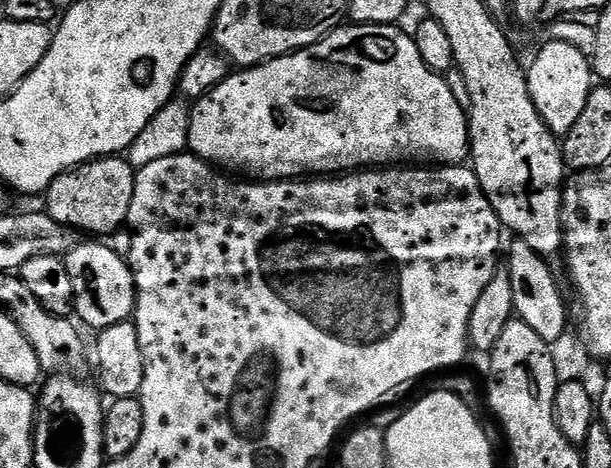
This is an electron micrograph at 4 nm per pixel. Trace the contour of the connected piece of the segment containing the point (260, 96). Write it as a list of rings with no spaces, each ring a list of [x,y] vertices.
[[[341,24],[336,29],[331,30],[327,36],[320,38],[312,46],[308,46],[304,50],[296,50],[293,54],[283,54],[281,58],[271,58],[269,62],[263,62],[257,66],[237,69],[235,72],[229,73],[228,77],[221,80],[213,90],[203,94],[195,99],[194,105],[191,107],[192,115],[190,116],[190,128],[188,129],[188,150],[200,157],[204,162],[212,163],[213,167],[223,168],[228,172],[235,172],[237,175],[243,176],[248,180],[259,180],[262,182],[282,182],[285,180],[300,180],[305,176],[336,176],[341,172],[356,172],[361,168],[388,168],[393,164],[460,164],[469,157],[470,147],[468,145],[468,115],[465,107],[458,104],[458,100],[454,100],[454,92],[448,86],[447,77],[443,74],[437,74],[435,70],[431,70],[426,64],[426,60],[422,60],[422,56],[418,56],[418,48],[416,47],[416,39],[411,33],[403,34],[399,25],[391,26],[366,26],[363,24]]]

